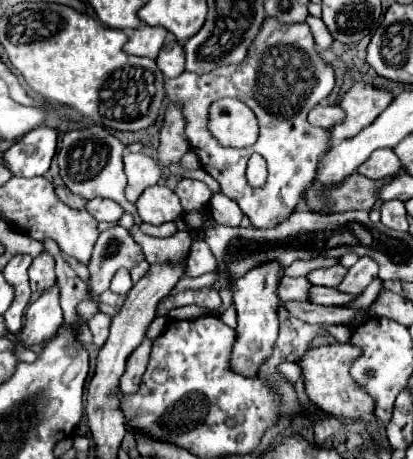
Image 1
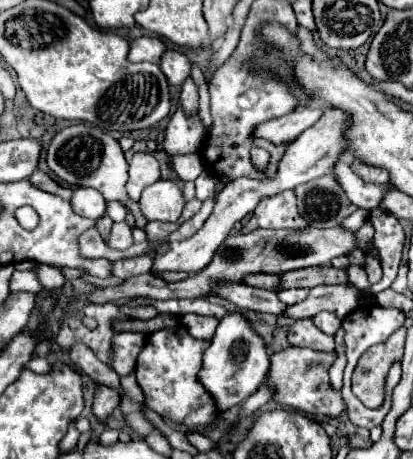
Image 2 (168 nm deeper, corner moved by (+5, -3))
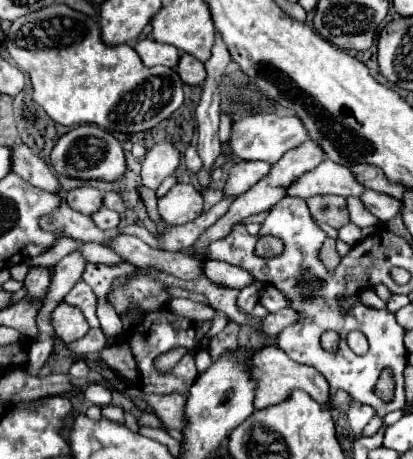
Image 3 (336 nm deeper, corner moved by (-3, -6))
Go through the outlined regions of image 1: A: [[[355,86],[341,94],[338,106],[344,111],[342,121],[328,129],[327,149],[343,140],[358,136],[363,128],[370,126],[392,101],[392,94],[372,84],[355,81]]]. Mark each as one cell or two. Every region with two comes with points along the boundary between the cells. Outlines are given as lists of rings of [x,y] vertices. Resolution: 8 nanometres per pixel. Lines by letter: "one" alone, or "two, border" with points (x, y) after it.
A: one

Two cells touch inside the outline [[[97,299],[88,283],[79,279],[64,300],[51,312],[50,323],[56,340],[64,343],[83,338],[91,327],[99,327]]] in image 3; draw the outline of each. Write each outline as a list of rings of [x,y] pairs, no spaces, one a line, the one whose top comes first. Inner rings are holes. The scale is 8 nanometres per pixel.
[[[79,279],[79,282],[76,282],[68,294],[64,296],[63,301],[69,306],[75,306],[76,309],[81,310],[90,327],[99,327],[99,320],[96,316],[96,295],[84,280]]]
[[[62,301],[51,312],[50,323],[54,328],[56,340],[64,343],[75,342],[83,338],[91,327],[81,310]]]

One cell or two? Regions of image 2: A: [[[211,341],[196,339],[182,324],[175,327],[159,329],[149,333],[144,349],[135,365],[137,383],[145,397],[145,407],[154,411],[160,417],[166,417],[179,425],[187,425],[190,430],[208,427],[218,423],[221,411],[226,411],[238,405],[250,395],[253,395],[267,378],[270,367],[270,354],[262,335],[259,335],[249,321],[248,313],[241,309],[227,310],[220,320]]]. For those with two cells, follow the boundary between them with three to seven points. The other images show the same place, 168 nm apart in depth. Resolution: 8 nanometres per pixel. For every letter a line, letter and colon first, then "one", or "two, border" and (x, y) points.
A: two, border (211, 341), (200, 360), (200, 369), (196, 373), (196, 380), (208, 392), (220, 411)

